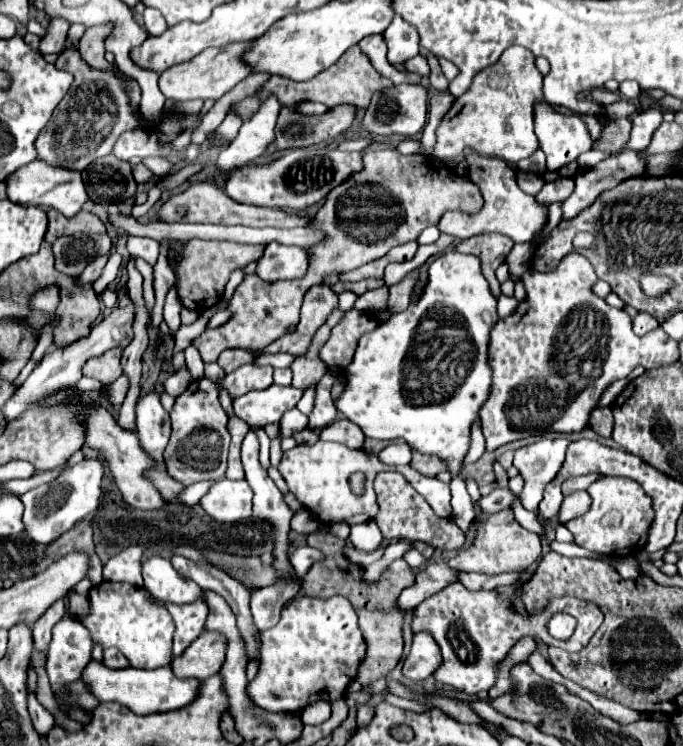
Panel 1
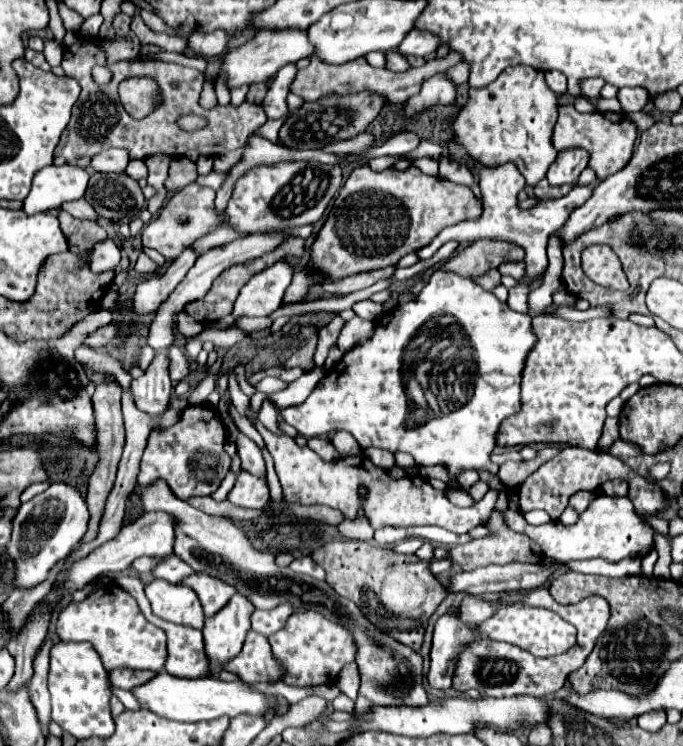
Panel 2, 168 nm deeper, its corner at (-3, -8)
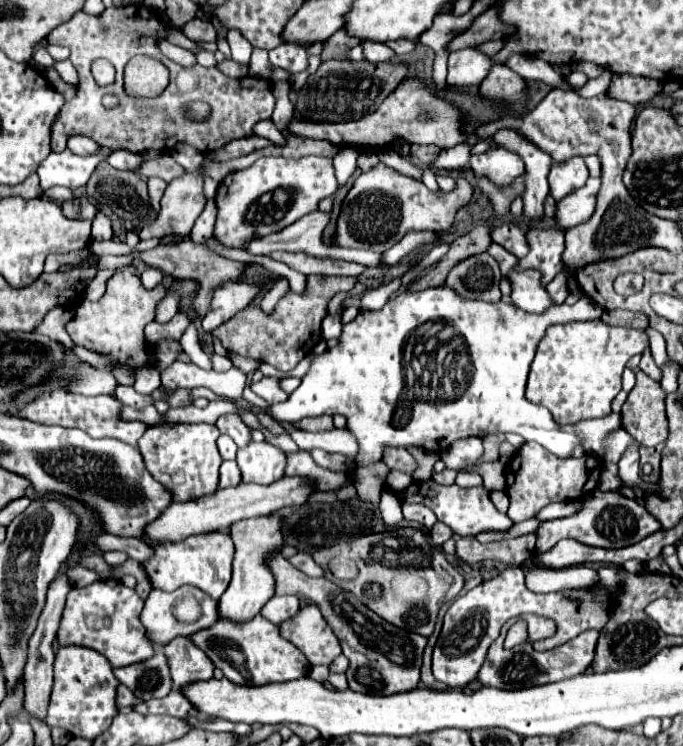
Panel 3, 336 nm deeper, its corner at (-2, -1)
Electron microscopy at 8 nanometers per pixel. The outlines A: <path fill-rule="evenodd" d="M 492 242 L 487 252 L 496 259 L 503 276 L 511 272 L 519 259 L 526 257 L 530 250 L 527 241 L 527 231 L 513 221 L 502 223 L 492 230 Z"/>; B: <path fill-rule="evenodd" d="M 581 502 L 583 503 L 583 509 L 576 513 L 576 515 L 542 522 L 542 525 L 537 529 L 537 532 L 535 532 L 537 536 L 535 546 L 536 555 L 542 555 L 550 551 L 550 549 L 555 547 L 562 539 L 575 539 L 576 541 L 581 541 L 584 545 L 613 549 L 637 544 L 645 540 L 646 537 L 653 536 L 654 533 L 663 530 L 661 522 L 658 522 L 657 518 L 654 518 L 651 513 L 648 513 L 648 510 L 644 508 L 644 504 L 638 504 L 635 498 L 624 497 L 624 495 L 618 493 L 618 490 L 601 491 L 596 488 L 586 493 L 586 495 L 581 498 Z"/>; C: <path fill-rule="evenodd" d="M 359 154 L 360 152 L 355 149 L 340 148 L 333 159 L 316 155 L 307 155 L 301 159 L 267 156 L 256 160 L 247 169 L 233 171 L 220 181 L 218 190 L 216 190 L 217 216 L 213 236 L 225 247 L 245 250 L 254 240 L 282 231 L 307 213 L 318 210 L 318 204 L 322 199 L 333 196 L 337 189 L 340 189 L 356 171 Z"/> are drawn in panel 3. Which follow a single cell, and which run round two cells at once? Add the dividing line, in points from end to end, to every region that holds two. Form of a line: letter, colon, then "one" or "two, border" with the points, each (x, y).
A: two, border (492, 242), (497, 242), (518, 259)
B: one
C: two, border (333, 159), (331, 162), (337, 188)

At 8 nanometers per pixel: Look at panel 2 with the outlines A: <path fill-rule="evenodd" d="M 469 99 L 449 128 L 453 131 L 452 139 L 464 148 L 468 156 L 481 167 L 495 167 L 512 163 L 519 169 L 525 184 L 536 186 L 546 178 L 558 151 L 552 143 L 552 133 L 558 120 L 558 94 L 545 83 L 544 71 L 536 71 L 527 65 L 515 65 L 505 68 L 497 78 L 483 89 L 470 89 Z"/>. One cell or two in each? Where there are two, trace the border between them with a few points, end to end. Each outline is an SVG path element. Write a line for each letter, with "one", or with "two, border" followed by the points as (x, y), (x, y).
A: one

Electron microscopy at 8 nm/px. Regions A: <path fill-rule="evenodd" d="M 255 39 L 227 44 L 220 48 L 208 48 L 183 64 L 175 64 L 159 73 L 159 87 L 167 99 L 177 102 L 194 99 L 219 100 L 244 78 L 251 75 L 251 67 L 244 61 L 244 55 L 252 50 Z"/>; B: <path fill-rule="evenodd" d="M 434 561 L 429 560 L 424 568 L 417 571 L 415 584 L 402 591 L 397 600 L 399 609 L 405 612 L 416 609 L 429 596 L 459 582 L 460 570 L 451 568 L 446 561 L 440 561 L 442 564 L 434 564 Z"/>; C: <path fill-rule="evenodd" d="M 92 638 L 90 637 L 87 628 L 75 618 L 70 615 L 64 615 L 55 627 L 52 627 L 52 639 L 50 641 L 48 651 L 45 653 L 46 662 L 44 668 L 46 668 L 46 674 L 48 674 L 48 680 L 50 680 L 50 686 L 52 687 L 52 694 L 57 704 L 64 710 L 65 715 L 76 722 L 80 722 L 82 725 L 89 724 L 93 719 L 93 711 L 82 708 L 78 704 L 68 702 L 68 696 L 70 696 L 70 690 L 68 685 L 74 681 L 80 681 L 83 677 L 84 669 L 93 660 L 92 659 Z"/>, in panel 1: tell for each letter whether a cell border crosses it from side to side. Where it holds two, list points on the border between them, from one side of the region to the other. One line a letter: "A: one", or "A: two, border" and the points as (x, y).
A: one
B: one
C: one

